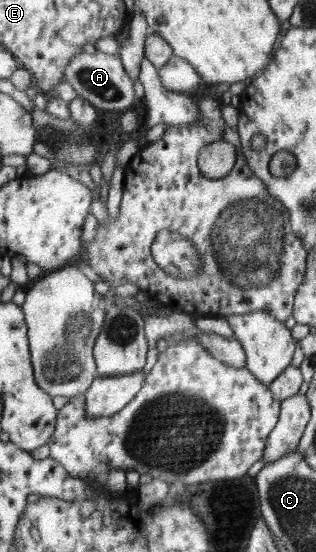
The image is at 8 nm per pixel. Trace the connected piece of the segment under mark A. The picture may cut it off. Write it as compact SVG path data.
M95 51L93 54L79 53L69 61L65 76L66 82L75 92L98 109L125 113L133 110L139 101L135 97L134 81L123 69L119 53L106 54L101 51Z

